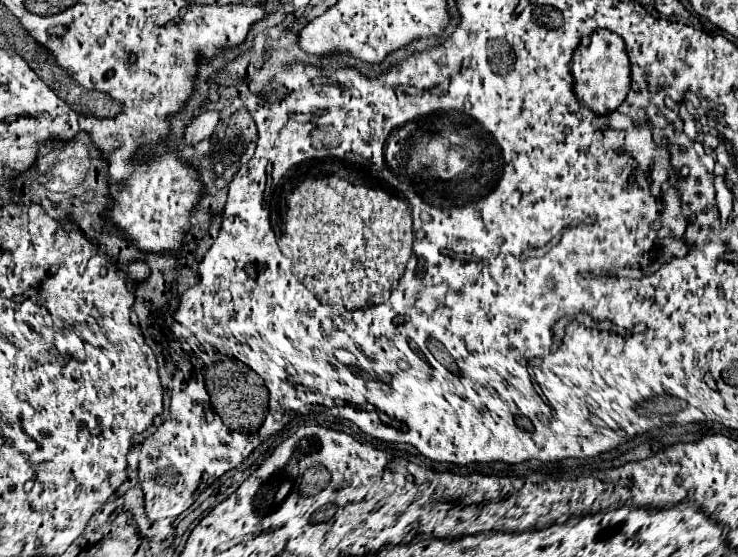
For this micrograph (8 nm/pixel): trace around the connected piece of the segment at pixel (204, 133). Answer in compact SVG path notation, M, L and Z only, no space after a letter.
M207 111L207 113L199 113L197 117L193 117L191 123L183 131L185 143L195 145L195 143L199 143L203 139L209 139L213 129L215 129L215 125L217 125L217 121L219 121L219 113L217 111Z

